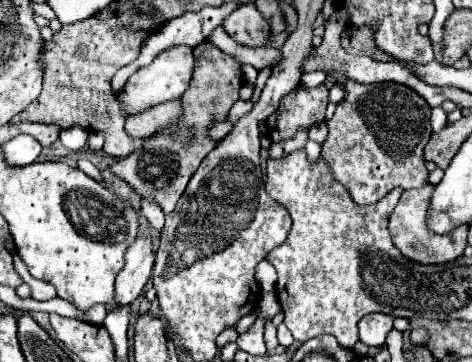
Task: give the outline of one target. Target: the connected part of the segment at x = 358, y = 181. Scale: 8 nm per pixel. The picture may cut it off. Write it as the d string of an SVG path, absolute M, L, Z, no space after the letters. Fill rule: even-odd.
M348 81L344 83L344 87L344 101L338 103L334 117L326 121L328 137L322 145L321 157L332 167L334 177L348 189L352 201L358 205L372 205L396 187L416 189L428 183L428 171L424 167L422 157L424 145L428 143L428 135L432 135L428 103L412 89L398 83L362 85L356 81Z

